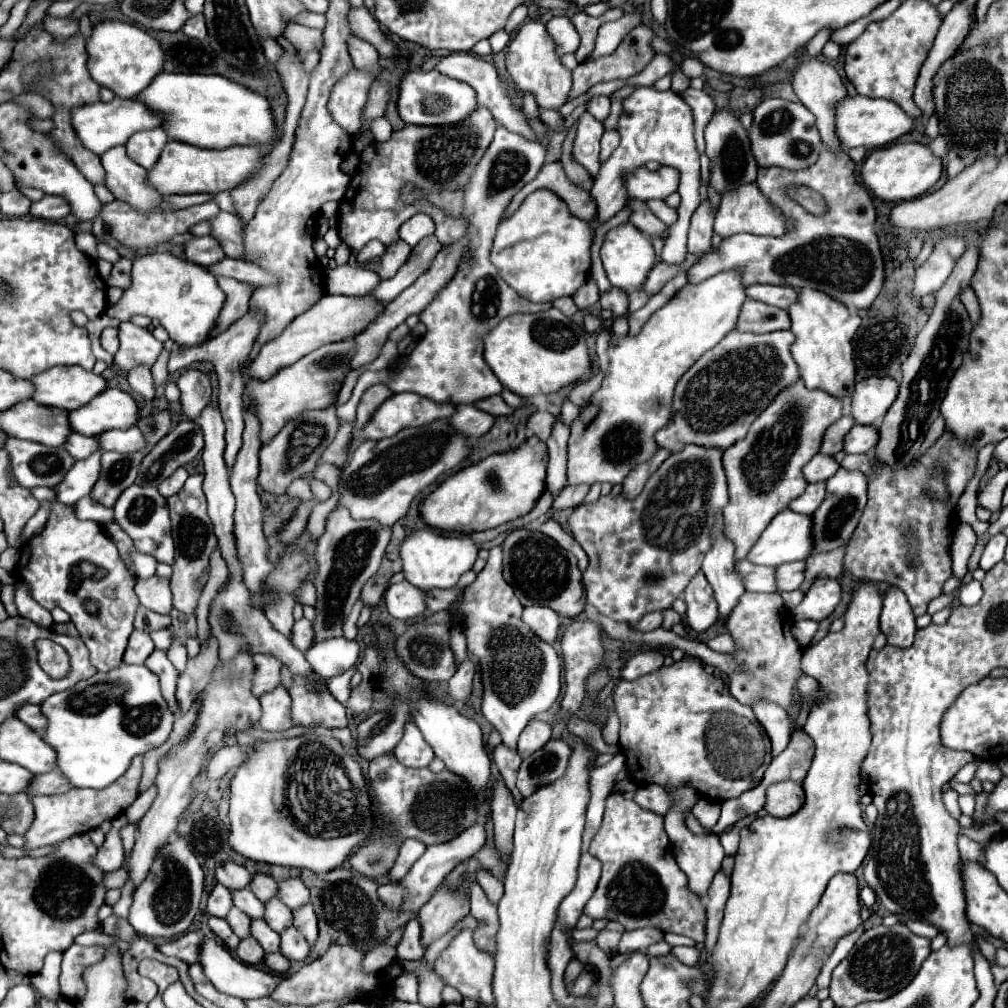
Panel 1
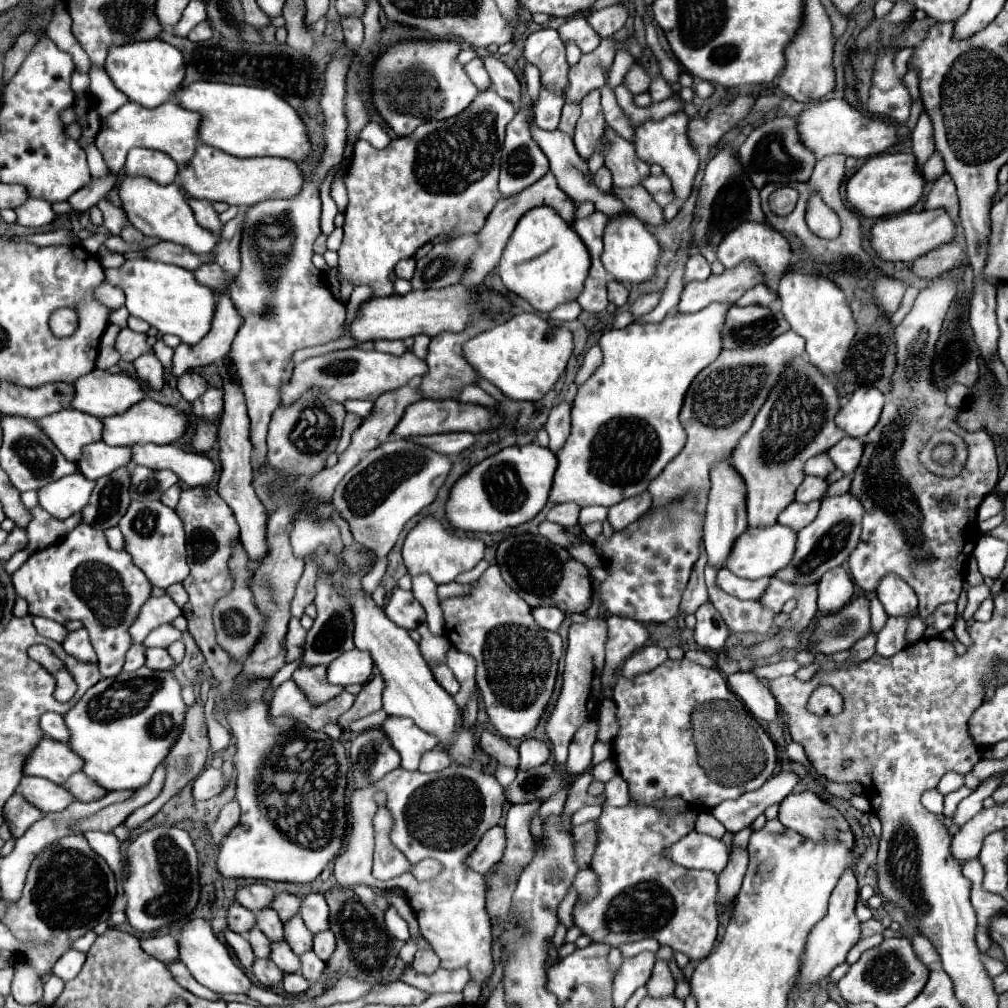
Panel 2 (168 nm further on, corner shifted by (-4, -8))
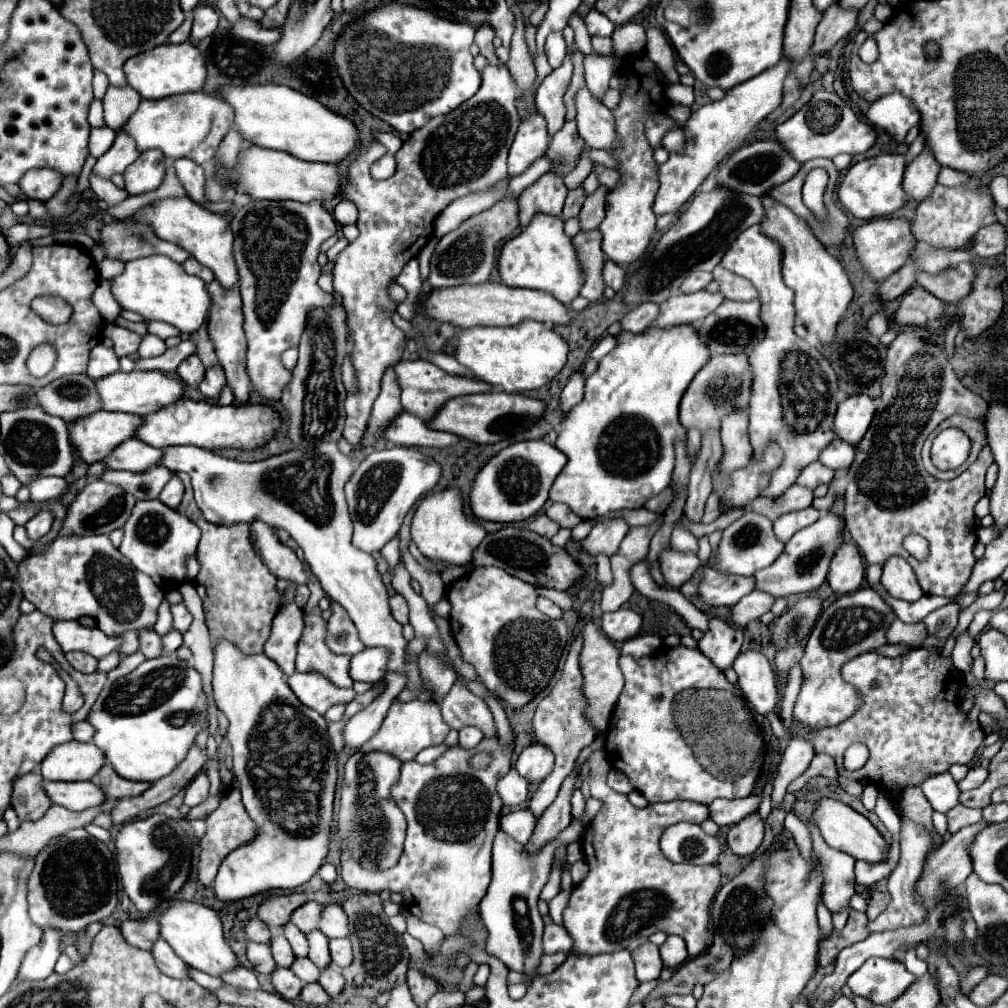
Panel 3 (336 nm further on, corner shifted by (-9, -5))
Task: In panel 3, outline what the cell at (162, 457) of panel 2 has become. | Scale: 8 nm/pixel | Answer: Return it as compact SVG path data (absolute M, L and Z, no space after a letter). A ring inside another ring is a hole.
M324 442L312 450L294 448L258 462L222 458L198 446L168 446L162 464L172 472L190 474L196 504L208 522L230 526L262 520L274 530L286 530L304 550L304 558L328 598L350 614L364 646L388 648L392 654L388 668L408 674L406 688L420 690L420 700L430 700L422 686L418 666L404 662L408 642L402 636L402 624L390 614L388 592L376 570L376 562L352 544L352 520L344 486L354 474L356 462L338 450L338 442Z

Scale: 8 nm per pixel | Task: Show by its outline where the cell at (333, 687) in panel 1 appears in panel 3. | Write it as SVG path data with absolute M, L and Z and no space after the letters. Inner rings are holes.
M294 672L288 678L288 686L304 706L316 710L318 714L326 714L326 710L334 704L348 704L356 696L352 688L338 688L320 672Z

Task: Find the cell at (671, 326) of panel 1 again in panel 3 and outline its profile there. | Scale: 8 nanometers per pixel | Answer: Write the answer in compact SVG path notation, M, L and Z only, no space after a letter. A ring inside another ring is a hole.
M674 326L674 328L666 328L666 330L658 330L654 328L648 334L628 334L622 332L620 336L620 344L600 360L598 370L586 378L586 392L580 404L576 404L562 420L562 430L558 434L556 446L568 456L568 464L564 466L564 470L558 474L558 478L554 480L552 488L550 488L550 500L552 502L562 502L566 504L574 514L578 514L582 520L590 520L594 516L604 516L610 510L620 510L620 508L642 508L646 504L646 500L650 500L652 496L660 494L662 490L666 490L670 486L670 476L674 470L674 440L676 438L684 438L686 430L682 428L682 424L678 422L678 404L682 398L682 392L688 388L688 384L692 382L692 378L696 376L696 372L710 360L710 352L708 348L700 342L698 332L694 332L692 326Z

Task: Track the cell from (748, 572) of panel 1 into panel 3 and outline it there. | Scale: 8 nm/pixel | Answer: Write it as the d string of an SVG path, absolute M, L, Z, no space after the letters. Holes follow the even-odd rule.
M704 566L698 584L698 598L706 606L734 606L742 596L754 590L754 580L746 576L732 576Z

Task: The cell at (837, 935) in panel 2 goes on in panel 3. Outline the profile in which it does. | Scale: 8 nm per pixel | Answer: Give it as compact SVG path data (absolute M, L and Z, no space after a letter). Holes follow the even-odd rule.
M808 822L814 854L822 862L822 874L824 874L824 886L822 886L822 900L828 906L830 912L838 912L842 908L850 906L850 896L854 894L854 858L846 852L830 848L814 822Z

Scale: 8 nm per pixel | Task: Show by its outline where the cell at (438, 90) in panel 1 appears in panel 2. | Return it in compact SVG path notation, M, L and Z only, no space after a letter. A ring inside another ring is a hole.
M405 41L387 49L371 69L373 103L389 127L399 135L409 135L421 123L441 121L459 115L477 97L477 87L457 63L457 41Z

